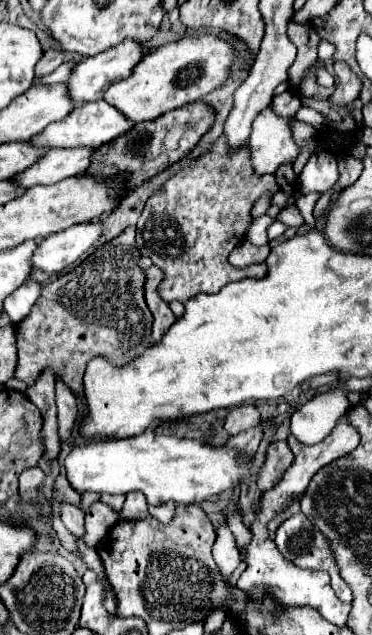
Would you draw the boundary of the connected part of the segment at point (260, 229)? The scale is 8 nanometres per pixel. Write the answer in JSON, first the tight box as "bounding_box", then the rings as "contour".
{"bounding_box":[247,214,273,246],"contour":[[[267,214],[257,218],[257,220],[253,220],[253,224],[249,226],[249,232],[247,232],[247,240],[251,244],[255,244],[255,246],[267,244],[267,228],[269,228],[271,222],[273,222],[273,218],[267,216]]]}

